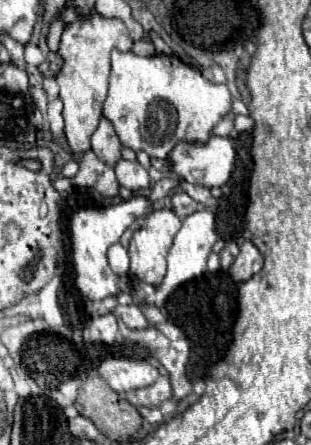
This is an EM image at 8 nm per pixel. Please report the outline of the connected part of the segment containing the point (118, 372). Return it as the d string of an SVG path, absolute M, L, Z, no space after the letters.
M107 357L99 363L97 373L107 381L107 385L117 393L127 393L151 385L159 371L149 365L145 359L125 359L125 357Z

